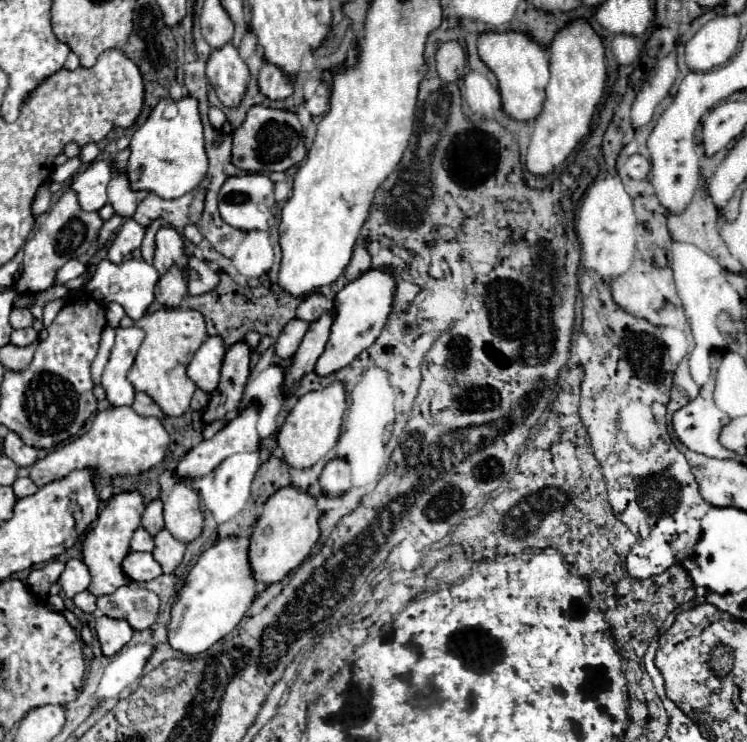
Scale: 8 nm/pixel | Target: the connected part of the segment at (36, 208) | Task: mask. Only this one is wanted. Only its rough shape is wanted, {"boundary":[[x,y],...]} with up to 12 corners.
{"boundary":[[44,183],[32,203],[32,215],[40,217],[50,207],[52,193]]}

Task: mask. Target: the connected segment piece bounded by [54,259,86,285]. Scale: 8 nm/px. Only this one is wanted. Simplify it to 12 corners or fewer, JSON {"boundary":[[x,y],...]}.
{"boundary":[[70,259],[56,275],[56,285],[64,285],[84,273],[86,265]]}

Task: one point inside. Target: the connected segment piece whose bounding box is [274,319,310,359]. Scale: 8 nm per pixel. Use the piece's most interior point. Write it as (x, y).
(286, 345)

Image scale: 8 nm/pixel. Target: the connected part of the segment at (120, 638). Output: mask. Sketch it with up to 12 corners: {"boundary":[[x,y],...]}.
{"boundary":[[96,619],[104,655],[118,653],[134,629],[124,621]]}

